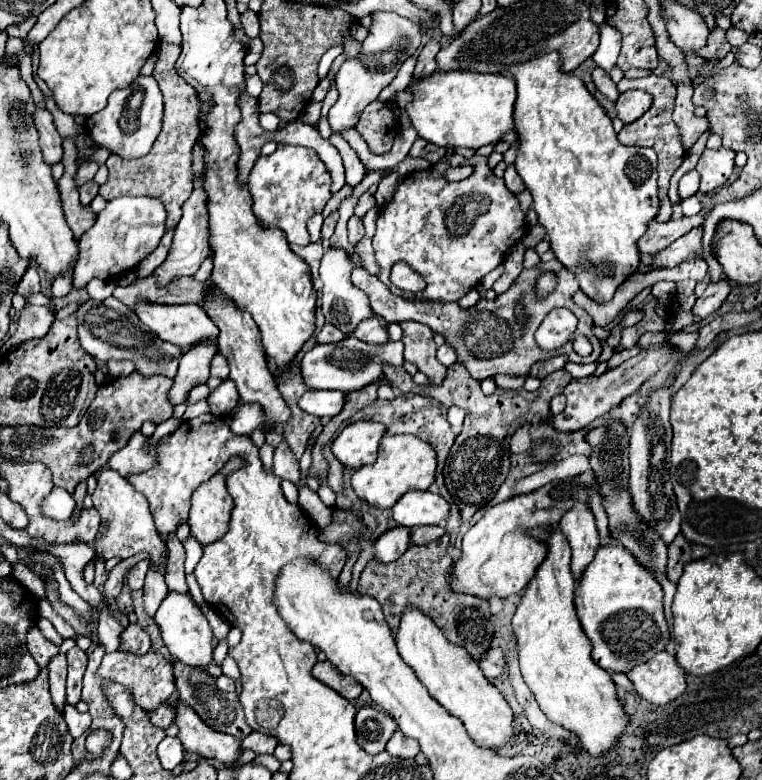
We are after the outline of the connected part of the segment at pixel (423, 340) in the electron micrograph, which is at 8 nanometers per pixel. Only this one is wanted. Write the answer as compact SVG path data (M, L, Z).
M402 322L402 330L402 342L406 346L404 358L416 364L418 370L424 372L434 384L440 384L446 376L446 366L436 360L434 332L430 334L430 328L418 322Z

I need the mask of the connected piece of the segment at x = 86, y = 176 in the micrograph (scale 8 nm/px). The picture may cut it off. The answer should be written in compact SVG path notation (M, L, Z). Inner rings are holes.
M82 162L80 168L78 168L78 174L76 174L76 182L78 182L78 186L82 186L82 184L88 182L88 180L92 180L94 174L98 172L98 168L100 168L98 162Z

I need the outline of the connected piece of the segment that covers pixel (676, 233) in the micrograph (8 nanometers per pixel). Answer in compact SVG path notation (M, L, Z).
M704 208L700 210L696 216L688 216L688 218L680 218L680 220L670 220L670 222L652 222L646 230L646 234L642 236L642 240L638 240L638 248L644 254L656 254L660 250L664 250L666 246L670 246L674 240L678 240L680 236L684 236L688 230L692 230L694 226L700 226L704 222L704 218L710 214L712 208Z

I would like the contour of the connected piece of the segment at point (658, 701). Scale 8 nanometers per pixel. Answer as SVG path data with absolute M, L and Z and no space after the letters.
M658 652L658 656L648 662L634 666L628 678L636 694L656 706L676 700L686 690L686 672L676 664L670 652Z

